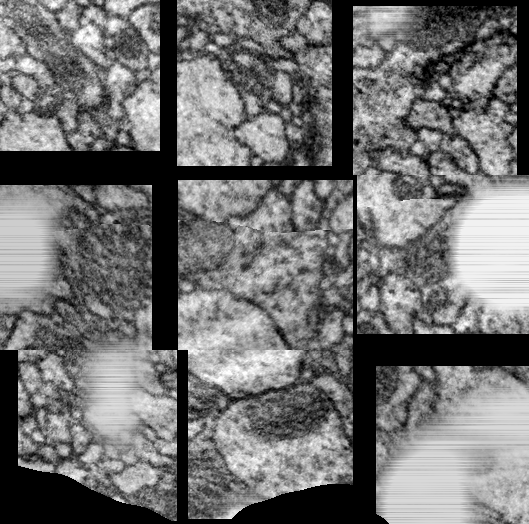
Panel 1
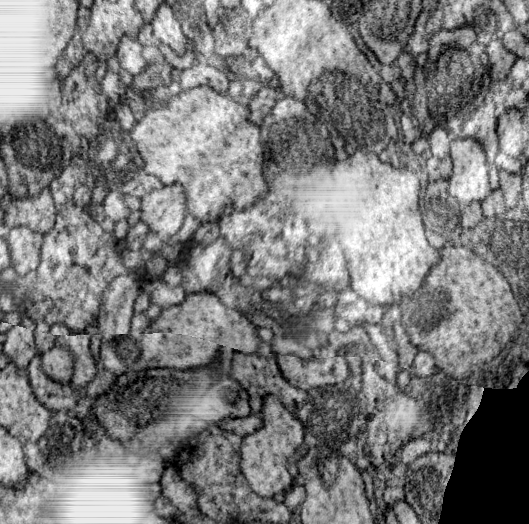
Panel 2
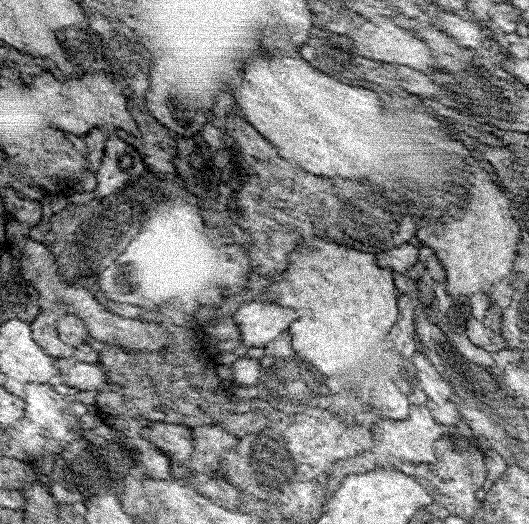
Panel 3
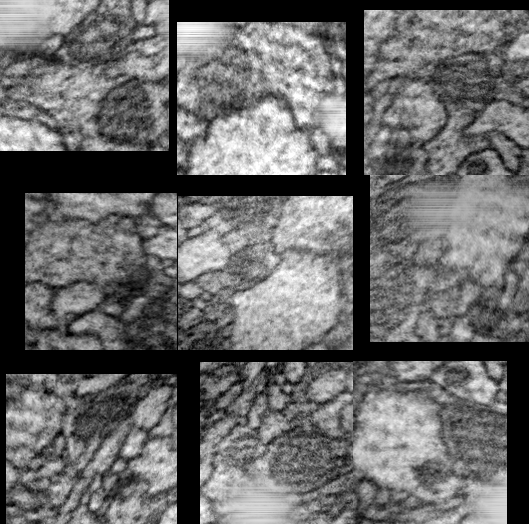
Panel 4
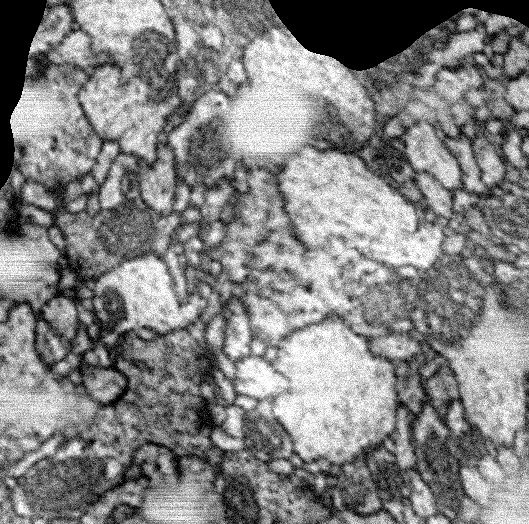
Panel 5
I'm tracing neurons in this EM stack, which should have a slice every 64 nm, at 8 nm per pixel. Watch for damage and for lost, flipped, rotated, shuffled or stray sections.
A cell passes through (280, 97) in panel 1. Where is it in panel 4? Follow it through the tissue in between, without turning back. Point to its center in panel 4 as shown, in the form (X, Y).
(158, 12)

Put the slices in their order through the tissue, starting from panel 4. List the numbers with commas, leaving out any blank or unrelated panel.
4, 2, 3, 1, 5

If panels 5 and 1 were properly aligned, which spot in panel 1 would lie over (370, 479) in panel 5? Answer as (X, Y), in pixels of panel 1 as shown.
(147, 39)

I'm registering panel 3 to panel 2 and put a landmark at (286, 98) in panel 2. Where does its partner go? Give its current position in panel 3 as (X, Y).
(415, 234)

